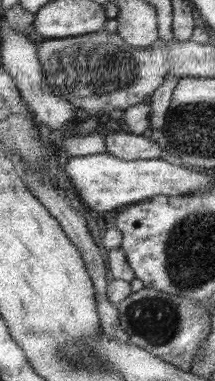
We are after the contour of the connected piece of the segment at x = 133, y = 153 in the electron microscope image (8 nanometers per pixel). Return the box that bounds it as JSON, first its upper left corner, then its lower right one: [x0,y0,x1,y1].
[104,132,161,161]

